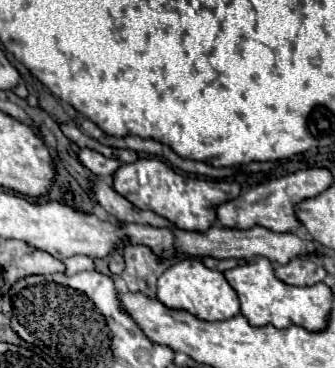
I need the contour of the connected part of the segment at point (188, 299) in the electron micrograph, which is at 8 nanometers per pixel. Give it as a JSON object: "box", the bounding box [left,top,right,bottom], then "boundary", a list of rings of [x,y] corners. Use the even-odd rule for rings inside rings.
{"box":[157,256,239,320],"boundary":[[[185,256],[179,258],[171,268],[167,268],[157,280],[157,300],[169,308],[183,308],[195,314],[201,320],[227,320],[239,312],[239,298],[237,292],[229,286],[223,272],[209,270],[201,258]]]}

